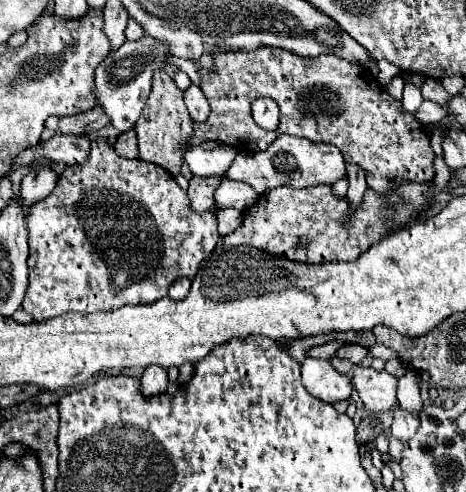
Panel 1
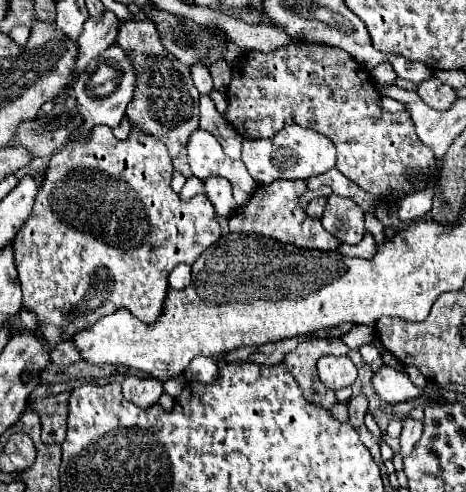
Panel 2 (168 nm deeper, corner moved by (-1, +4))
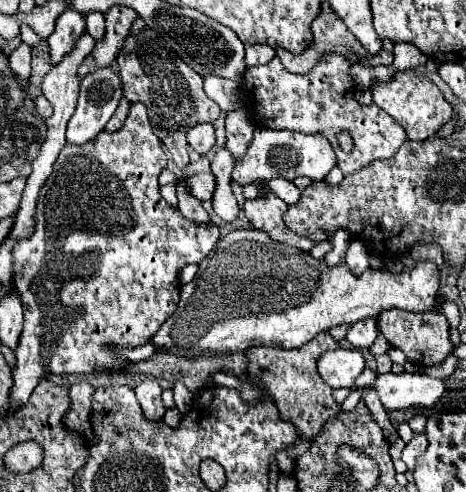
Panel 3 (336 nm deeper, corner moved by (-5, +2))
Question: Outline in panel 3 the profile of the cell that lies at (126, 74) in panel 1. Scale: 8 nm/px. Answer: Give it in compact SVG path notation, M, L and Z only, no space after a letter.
M112 65L96 69L94 73L88 73L82 83L80 83L80 97L78 97L78 105L76 111L72 115L72 119L68 121L68 131L66 131L66 139L70 145L84 145L94 141L94 137L104 131L106 123L110 121L110 117L116 113L118 103L122 99L122 79L120 75L112 69Z

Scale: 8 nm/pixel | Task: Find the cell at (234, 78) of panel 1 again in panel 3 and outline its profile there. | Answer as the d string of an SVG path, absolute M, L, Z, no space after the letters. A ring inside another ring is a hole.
M324 53L310 73L294 75L282 67L276 55L270 63L250 67L244 73L240 81L242 107L258 127L324 135L332 143L340 171L344 175L356 173L376 159L394 157L408 137L406 131L374 103L362 105L356 99L356 83L350 77L350 65L352 63L342 53ZM342 131L352 135L354 145L350 151L344 151L338 143L338 135Z

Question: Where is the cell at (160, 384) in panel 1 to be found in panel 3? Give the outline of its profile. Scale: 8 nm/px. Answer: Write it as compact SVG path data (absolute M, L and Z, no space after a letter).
M144 379L140 385L134 387L134 393L136 393L136 399L144 411L144 415L152 421L158 421L162 419L164 415L164 403L162 403L162 387L158 385L156 379Z

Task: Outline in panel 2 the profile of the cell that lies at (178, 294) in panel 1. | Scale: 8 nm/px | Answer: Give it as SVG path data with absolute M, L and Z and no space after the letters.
M176 265L174 271L170 273L170 287L172 289L184 289L190 285L190 265Z

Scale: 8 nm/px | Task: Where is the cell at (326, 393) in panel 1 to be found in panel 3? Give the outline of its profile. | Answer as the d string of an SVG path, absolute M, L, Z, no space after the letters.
M336 349L318 359L318 373L332 389L352 387L364 369L364 357L358 349Z

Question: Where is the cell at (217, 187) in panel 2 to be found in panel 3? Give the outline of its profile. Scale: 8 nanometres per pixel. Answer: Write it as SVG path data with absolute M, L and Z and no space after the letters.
M198 173L198 175L190 175L186 179L190 191L194 191L194 197L198 197L200 201L208 201L214 191L216 191L216 179L212 173Z

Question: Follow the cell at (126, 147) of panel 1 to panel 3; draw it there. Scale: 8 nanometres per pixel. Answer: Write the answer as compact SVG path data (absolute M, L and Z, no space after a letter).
M122 101L122 105L118 105L120 109L118 109L118 113L108 121L108 125L106 125L106 131L110 131L110 133L114 133L114 131L118 131L122 125L124 125L124 121L126 121L126 117L124 117L124 101Z

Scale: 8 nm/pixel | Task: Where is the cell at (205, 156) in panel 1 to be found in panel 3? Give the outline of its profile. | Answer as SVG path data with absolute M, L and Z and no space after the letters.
M202 123L190 129L188 133L188 145L198 151L200 155L206 155L214 149L216 145L216 135L214 135L214 127L210 123Z

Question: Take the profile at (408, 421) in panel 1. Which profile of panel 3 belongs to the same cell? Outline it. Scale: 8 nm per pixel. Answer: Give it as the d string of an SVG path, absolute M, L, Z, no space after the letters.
M414 433L414 437L410 439L410 443L406 443L404 451L402 451L402 461L408 465L408 469L414 469L416 459L420 457L422 451L426 451L426 435L424 433Z

